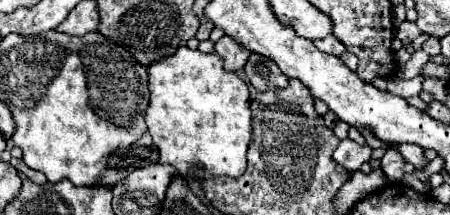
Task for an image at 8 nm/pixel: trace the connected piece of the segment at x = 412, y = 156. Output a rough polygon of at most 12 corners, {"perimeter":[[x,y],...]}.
{"perimeter":[[400,145],[400,153],[416,169],[426,169],[428,159],[420,145]]}

